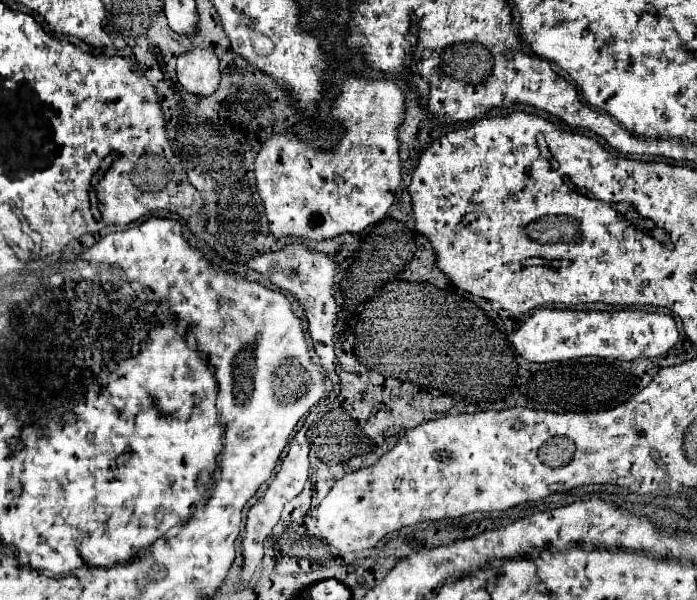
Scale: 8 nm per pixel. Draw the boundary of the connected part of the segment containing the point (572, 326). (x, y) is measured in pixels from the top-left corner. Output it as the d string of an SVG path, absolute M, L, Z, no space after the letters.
M536 310L514 334L516 352L528 362L564 362L582 356L652 358L676 344L676 320L670 314L641 310Z

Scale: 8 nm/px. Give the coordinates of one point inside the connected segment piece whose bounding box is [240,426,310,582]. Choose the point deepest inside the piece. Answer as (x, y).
(261, 517)

